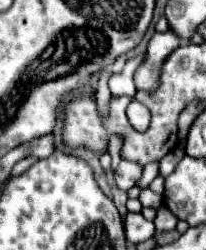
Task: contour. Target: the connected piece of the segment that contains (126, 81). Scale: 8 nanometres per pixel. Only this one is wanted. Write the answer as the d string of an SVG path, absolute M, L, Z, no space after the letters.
M139 53L139 55L135 55L135 57L131 57L131 59L127 61L127 65L123 67L121 73L111 75L111 79L109 79L109 89L111 89L111 93L117 93L117 95L133 95L133 93L137 91L137 89L133 87L133 85L135 85L135 83L133 83L133 75L135 75L137 65L139 65L143 59L145 59L145 53Z

